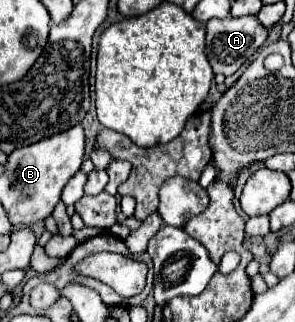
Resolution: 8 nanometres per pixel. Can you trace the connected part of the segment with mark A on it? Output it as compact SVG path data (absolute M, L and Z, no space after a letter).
M226 17L226 19L210 19L206 23L206 55L214 73L222 73L226 77L238 73L246 63L252 61L256 51L268 37L268 29L256 17Z

